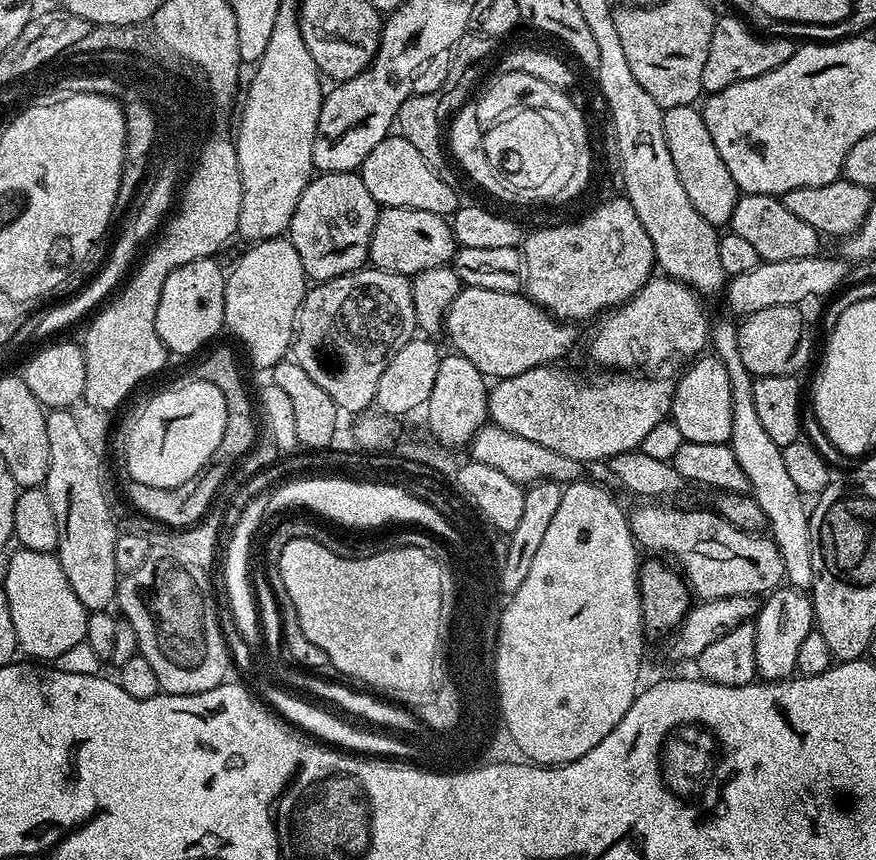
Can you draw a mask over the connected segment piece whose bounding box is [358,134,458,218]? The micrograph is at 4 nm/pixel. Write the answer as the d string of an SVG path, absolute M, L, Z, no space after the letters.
M390 134L364 159L358 169L362 182L366 182L366 190L376 203L386 208L413 208L414 210L430 210L430 214L438 214L445 218L451 217L458 207L456 192L444 181L441 173L435 172L399 134Z

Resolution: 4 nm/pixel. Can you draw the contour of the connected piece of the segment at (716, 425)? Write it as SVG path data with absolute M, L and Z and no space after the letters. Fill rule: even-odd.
M714 354L693 359L684 377L672 389L670 419L677 424L683 441L727 444L732 429L732 387L726 366Z

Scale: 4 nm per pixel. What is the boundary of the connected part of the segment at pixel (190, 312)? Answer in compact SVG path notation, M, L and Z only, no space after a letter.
M209 258L186 262L186 266L178 266L178 270L166 278L166 284L162 286L162 298L158 298L156 329L169 353L188 356L222 332L226 272L220 269L218 261Z

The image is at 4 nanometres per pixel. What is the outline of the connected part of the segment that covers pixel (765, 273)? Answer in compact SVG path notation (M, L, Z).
M817 254L789 260L766 260L754 266L754 270L746 270L746 274L731 277L726 284L729 306L734 311L740 312L741 317L745 317L758 310L766 310L766 306L803 305L802 302L807 296L831 297L845 283L843 280L848 276L850 264L839 255L824 255Z

